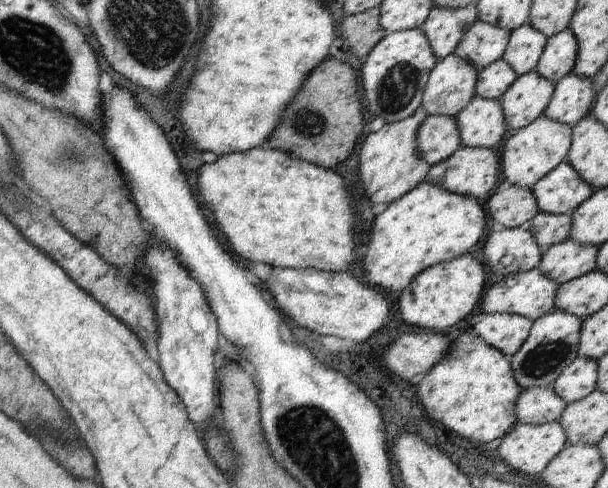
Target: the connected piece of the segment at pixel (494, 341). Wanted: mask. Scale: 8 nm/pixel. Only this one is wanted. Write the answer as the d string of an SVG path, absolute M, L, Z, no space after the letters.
M485 314L473 329L488 346L511 358L529 338L533 323L529 318L517 314Z

